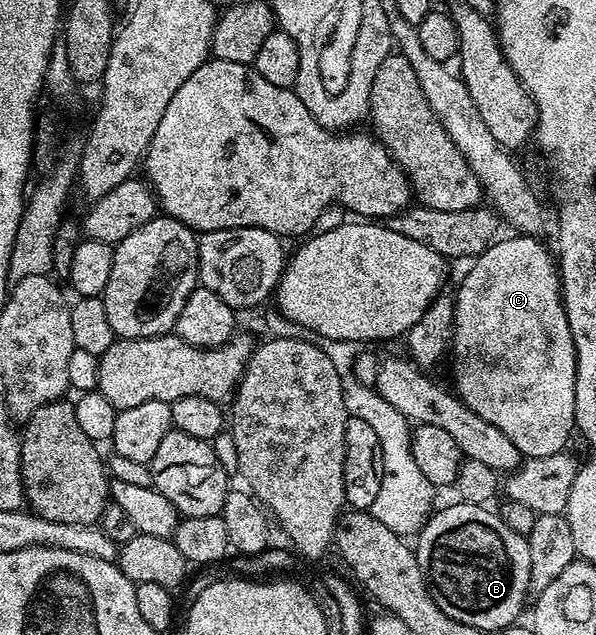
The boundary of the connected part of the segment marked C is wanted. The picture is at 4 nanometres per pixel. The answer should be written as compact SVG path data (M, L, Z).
M510 234L507 240L495 239L489 248L484 249L479 256L473 257L470 269L462 280L458 292L454 296L454 335L452 337L452 356L454 352L454 385L453 391L458 399L471 408L484 422L496 426L510 441L512 446L526 458L544 459L557 452L563 451L570 440L570 432L575 431L574 411L576 410L576 346L572 346L572 330L568 330L568 318L562 305L562 277L556 256L535 236Z

